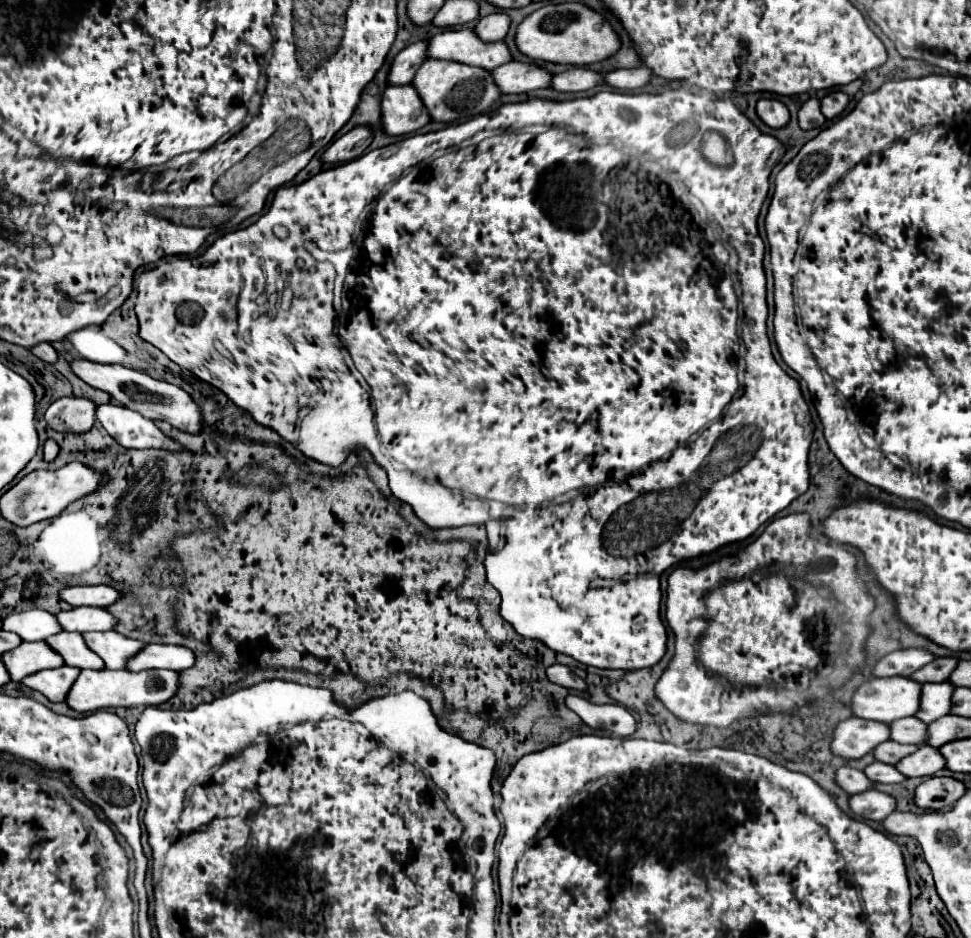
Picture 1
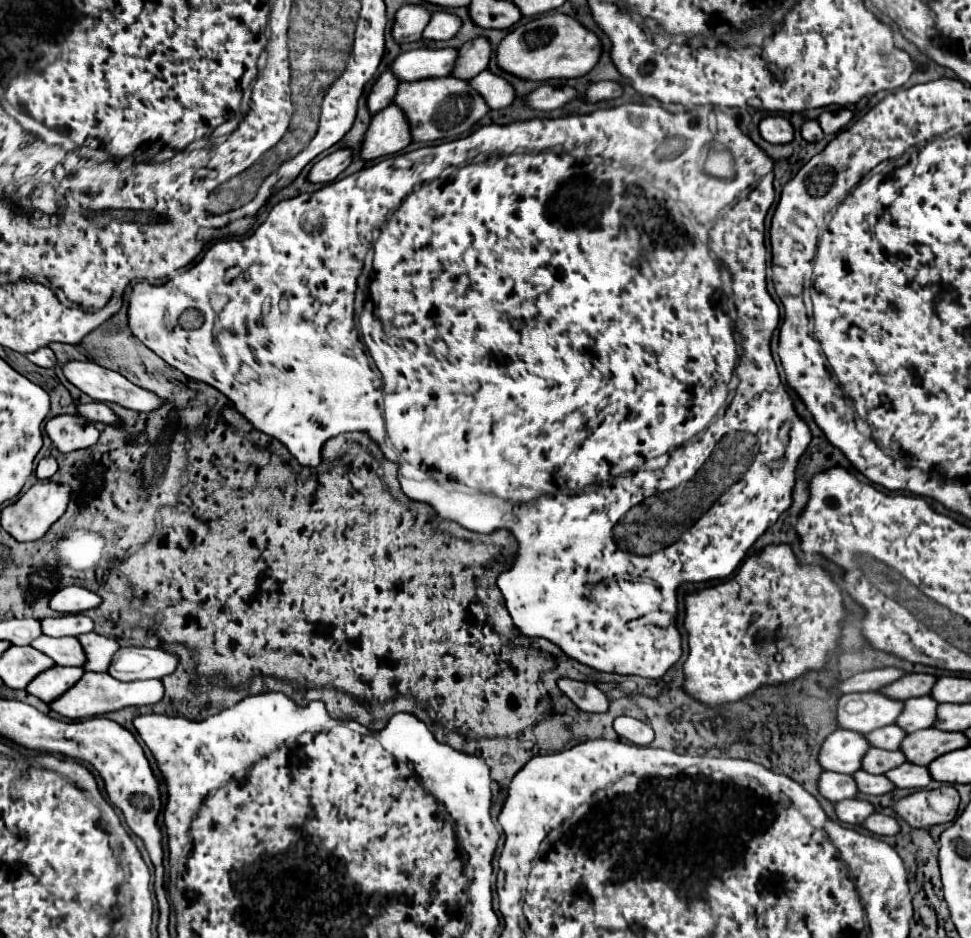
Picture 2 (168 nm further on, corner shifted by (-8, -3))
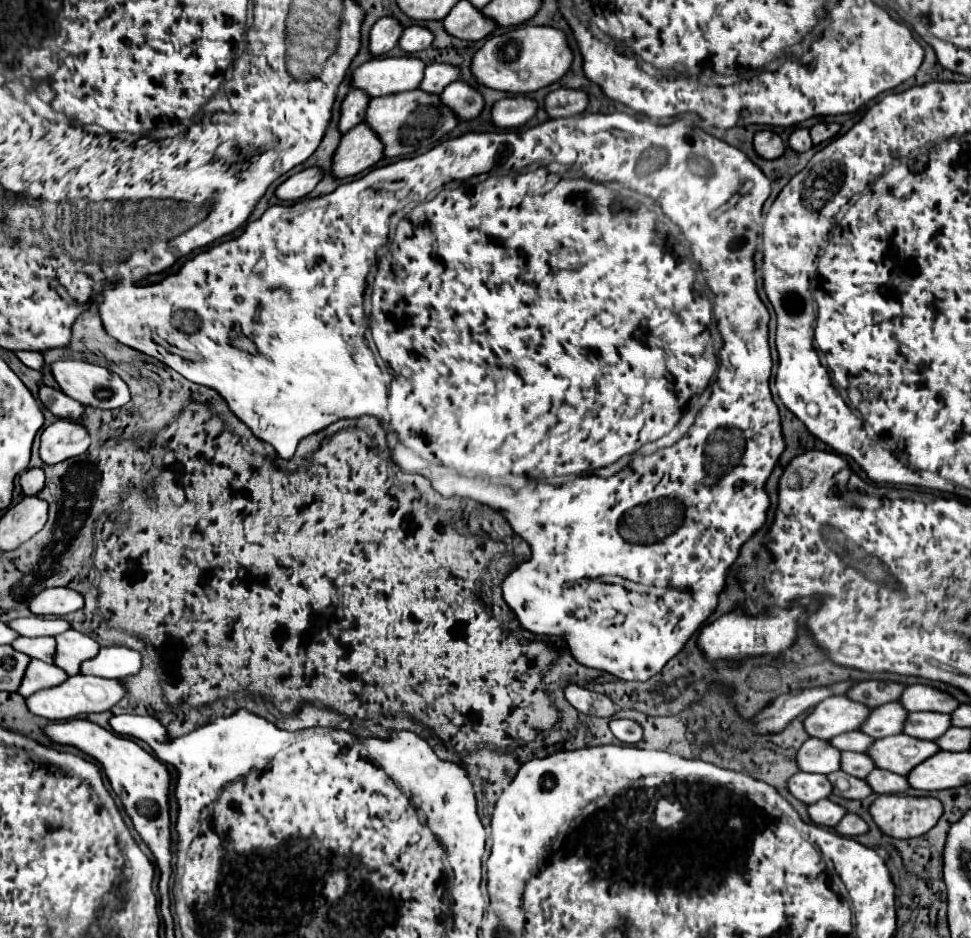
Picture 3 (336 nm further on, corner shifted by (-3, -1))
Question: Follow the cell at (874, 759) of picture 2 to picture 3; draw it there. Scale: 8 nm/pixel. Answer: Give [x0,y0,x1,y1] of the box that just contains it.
[840,752,874,778]

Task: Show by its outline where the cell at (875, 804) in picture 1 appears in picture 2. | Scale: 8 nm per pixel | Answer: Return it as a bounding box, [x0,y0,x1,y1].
[835,800,875,826]

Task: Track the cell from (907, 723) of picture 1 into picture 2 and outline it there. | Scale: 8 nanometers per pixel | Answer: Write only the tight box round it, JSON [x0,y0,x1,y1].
[867,724,907,750]

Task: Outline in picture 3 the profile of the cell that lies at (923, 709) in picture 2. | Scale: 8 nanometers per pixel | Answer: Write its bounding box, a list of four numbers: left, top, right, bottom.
[860,702,908,738]

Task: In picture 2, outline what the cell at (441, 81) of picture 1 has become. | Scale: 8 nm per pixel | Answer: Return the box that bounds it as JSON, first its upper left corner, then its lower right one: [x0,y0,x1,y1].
[393,76,491,142]

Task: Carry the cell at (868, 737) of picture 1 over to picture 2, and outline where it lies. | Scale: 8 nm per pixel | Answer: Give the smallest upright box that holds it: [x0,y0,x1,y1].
[819,728,871,774]

